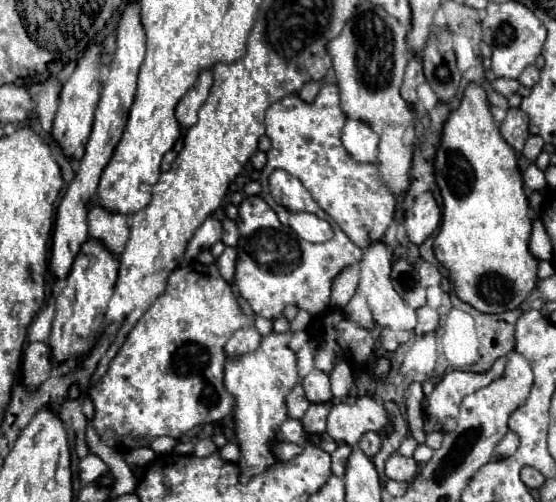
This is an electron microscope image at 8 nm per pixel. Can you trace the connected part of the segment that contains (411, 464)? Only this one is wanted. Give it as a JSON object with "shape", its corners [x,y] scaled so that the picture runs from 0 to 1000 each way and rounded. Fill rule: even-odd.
{"shape":[[[707,902],[692,922],[692,946],[707,958],[743,958],[754,930],[743,910],[725,910],[718,902]]]}

